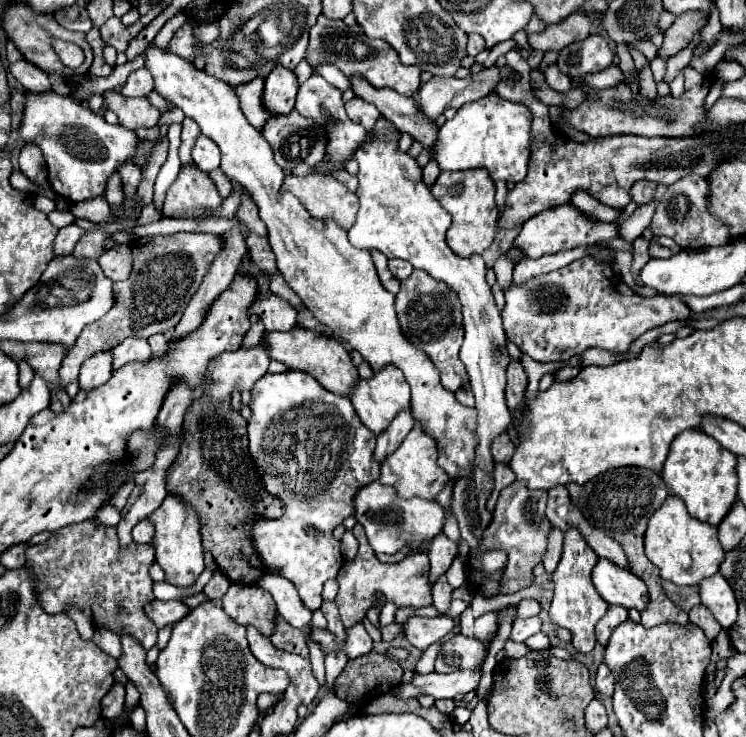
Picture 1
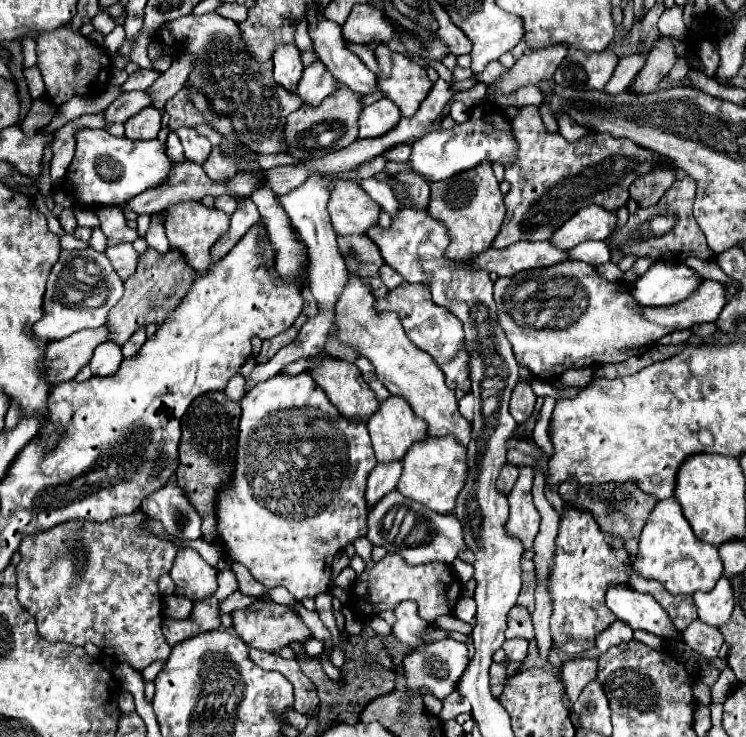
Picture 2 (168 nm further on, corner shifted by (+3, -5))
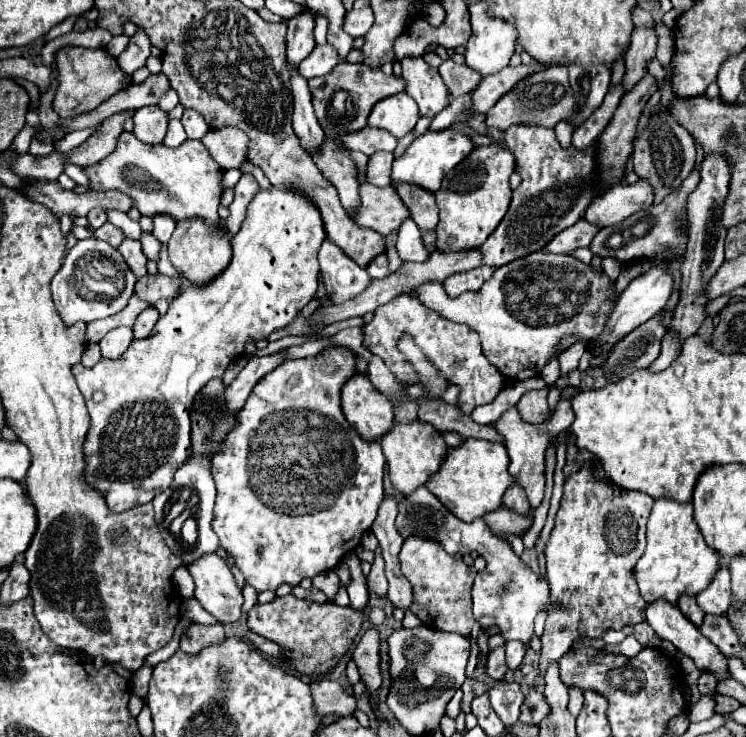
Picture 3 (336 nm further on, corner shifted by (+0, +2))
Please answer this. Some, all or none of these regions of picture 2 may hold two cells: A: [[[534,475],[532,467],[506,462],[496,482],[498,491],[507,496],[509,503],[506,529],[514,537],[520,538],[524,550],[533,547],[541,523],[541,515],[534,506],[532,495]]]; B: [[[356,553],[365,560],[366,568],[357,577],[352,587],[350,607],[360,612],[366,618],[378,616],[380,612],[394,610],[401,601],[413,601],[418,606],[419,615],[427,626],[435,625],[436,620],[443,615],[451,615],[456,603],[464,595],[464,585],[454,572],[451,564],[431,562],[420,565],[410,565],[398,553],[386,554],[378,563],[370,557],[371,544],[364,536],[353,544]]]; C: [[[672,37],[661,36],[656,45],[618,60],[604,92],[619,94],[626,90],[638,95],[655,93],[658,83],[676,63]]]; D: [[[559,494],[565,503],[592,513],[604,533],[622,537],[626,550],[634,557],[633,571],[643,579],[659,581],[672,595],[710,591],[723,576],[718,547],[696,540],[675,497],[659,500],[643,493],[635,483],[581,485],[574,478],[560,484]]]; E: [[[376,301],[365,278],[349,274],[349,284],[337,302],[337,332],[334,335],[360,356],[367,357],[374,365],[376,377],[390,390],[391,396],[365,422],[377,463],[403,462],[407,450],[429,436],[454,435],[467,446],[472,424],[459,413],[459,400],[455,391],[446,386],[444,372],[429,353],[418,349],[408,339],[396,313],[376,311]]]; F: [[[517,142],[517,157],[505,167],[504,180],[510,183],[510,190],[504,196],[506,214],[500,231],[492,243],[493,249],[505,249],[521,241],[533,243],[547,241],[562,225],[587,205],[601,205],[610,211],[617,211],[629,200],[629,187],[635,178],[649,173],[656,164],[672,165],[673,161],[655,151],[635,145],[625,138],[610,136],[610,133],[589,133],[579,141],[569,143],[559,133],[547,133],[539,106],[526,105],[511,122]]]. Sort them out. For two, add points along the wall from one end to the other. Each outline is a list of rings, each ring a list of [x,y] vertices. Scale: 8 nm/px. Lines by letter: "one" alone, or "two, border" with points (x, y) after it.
A: two, border (519, 466), (517, 478), (508, 496)
B: one
C: two, border (646, 51), (645, 62), (632, 79), (629, 89)
D: two, border (658, 499), (641, 528), (638, 537), (638, 547), (634, 556)
E: two, border (391, 395), (397, 394), (401, 396), (410, 408), (426, 423), (428, 436)
F: one

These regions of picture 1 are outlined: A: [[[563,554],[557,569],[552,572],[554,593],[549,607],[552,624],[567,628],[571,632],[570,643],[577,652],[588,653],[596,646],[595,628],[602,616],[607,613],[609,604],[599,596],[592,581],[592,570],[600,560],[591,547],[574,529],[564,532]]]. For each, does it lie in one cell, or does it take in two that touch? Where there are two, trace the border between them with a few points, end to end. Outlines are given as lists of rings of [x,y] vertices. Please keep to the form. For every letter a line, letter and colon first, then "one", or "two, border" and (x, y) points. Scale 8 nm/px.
A: one

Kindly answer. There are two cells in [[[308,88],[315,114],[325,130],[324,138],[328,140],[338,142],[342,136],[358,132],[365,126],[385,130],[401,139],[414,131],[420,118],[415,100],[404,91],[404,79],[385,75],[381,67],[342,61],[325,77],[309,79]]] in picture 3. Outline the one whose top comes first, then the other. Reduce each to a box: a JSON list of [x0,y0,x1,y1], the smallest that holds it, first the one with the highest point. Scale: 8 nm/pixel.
[[308,61,405,142],[368,91,420,139]]

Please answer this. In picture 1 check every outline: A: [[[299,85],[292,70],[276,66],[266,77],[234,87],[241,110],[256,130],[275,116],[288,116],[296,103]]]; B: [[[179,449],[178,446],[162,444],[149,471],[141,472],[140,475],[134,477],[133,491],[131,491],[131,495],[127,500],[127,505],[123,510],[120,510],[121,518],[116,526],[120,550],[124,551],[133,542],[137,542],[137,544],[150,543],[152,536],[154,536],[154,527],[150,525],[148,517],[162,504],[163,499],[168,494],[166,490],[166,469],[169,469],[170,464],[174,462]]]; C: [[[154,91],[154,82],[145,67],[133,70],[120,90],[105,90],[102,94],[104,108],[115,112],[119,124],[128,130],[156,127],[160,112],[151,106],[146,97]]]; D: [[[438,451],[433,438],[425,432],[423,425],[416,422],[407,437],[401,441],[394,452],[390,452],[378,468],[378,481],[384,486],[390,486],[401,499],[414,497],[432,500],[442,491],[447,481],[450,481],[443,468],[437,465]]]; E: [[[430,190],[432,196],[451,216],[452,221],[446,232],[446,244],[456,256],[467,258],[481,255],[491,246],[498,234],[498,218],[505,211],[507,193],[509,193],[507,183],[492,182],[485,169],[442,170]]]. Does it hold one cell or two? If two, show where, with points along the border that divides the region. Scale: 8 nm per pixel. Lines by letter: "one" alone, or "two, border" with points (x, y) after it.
A: two, border (264, 77), (260, 95), (261, 105), (270, 116)
B: two, border (147, 519), (141, 519), (132, 528), (131, 537), (134, 541)
C: two, border (119, 91), (129, 97), (145, 97)
D: one
E: two, border (495, 183), (493, 197), (499, 215)

